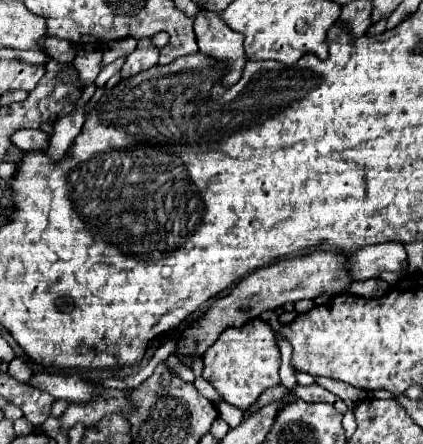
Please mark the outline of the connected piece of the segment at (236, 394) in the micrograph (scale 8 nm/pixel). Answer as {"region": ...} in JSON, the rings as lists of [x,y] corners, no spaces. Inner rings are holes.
{"region":[[[252,319],[240,329],[226,329],[220,339],[206,351],[202,361],[202,377],[212,383],[212,387],[226,403],[242,411],[252,407],[266,389],[280,385],[280,351],[276,345],[276,335],[270,325],[260,319]]]}

